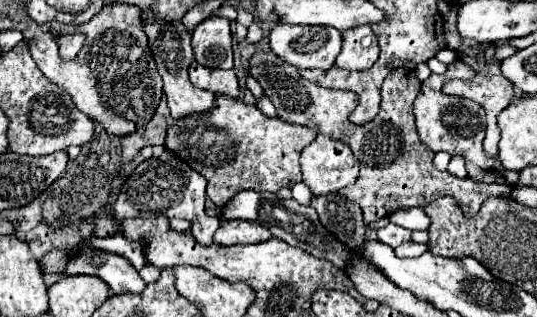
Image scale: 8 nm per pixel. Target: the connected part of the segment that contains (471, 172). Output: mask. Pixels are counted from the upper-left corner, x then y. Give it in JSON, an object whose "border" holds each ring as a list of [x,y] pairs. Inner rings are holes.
{"border":[[[456,61],[448,67],[444,75],[430,75],[426,81],[422,81],[422,89],[414,101],[414,115],[416,115],[416,127],[422,143],[430,147],[432,151],[448,151],[450,155],[462,155],[466,159],[468,177],[480,183],[504,183],[504,185],[516,185],[518,173],[502,169],[498,157],[488,157],[482,149],[482,141],[486,137],[486,111],[482,105],[462,99],[462,97],[448,97],[442,93],[442,85],[450,79],[472,79],[474,69],[466,65],[464,61]]]}

